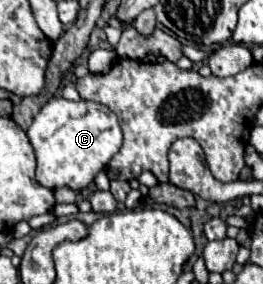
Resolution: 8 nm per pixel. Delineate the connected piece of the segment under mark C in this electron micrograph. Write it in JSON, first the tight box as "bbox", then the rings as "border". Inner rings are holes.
{"bbox":[26,97,122,191],"border":[[[52,97],[34,117],[26,133],[36,151],[36,179],[50,189],[64,185],[74,191],[84,189],[122,145],[122,131],[116,115],[104,105],[84,99],[68,101],[64,97]]]}

